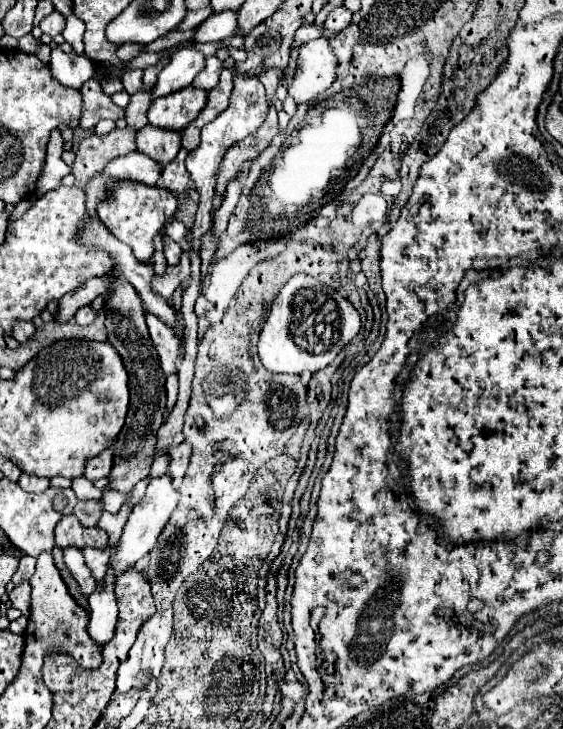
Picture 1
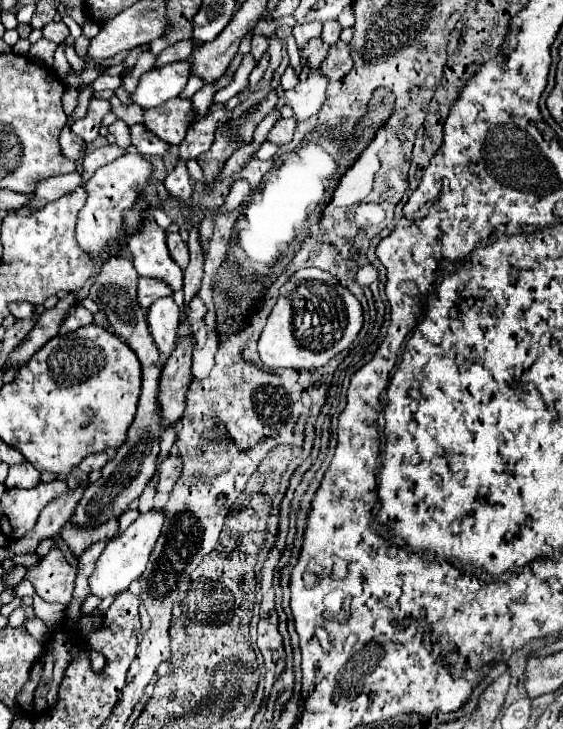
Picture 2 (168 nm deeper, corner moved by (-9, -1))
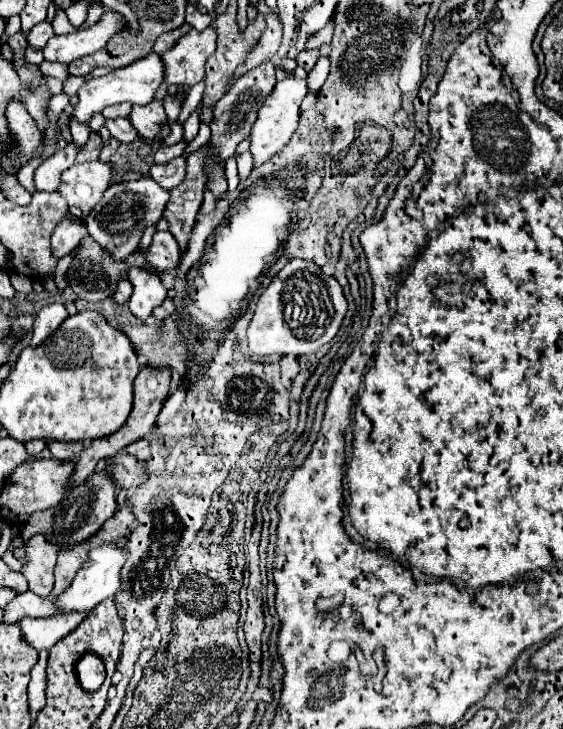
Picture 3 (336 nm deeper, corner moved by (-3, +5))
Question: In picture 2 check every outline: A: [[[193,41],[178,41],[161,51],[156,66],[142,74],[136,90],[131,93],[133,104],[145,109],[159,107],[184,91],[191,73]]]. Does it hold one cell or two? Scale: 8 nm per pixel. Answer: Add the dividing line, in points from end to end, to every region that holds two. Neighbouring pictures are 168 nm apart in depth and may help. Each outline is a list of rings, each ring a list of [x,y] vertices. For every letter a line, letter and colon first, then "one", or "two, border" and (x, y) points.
A: two, border (190, 60), (175, 60), (155, 68)

